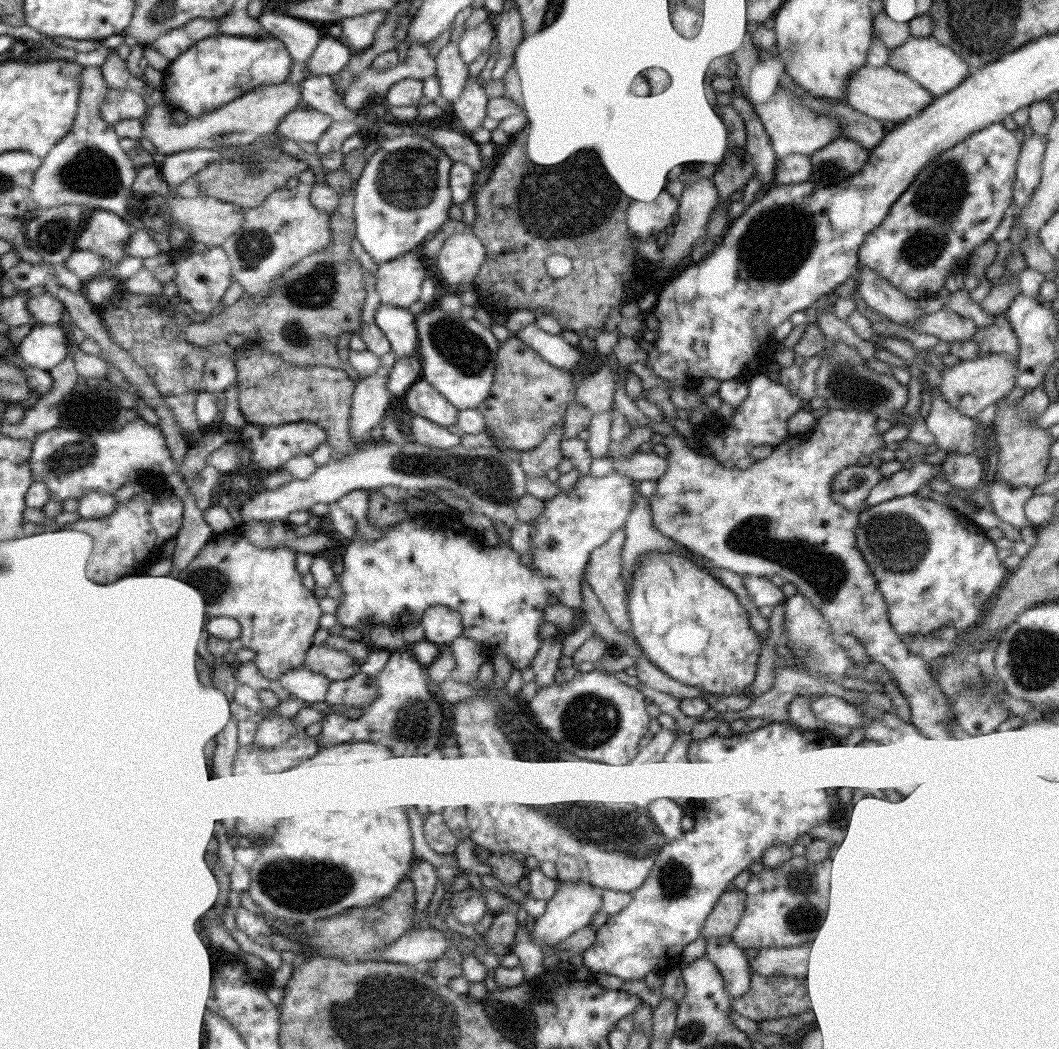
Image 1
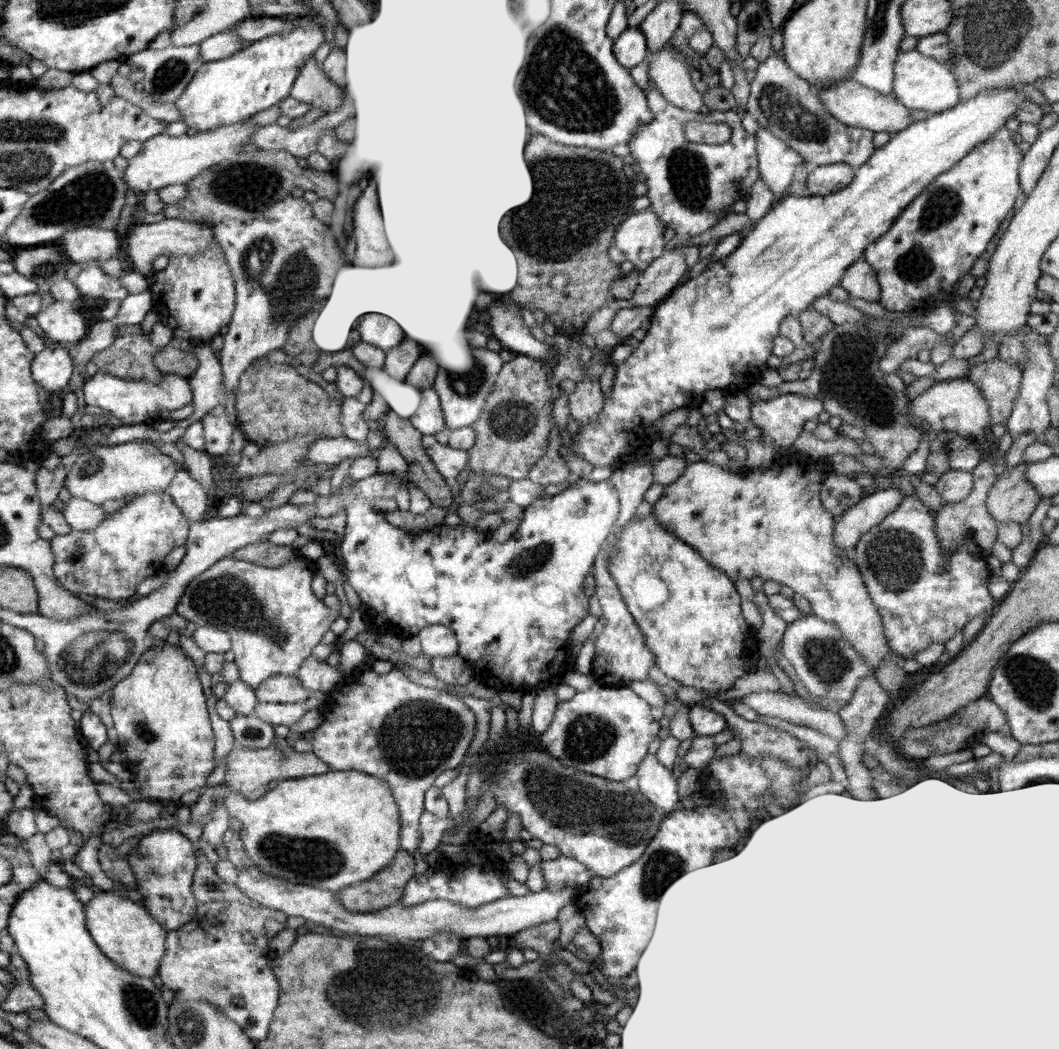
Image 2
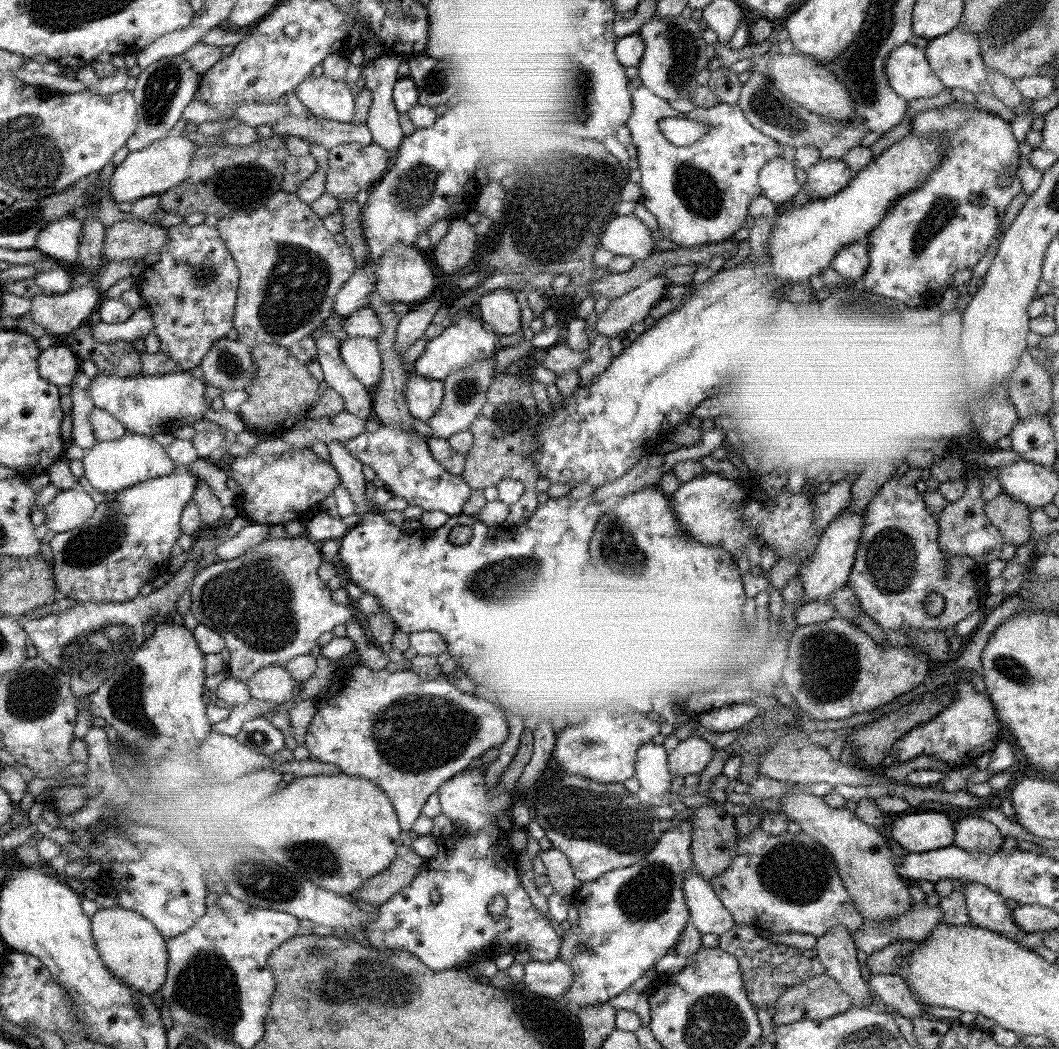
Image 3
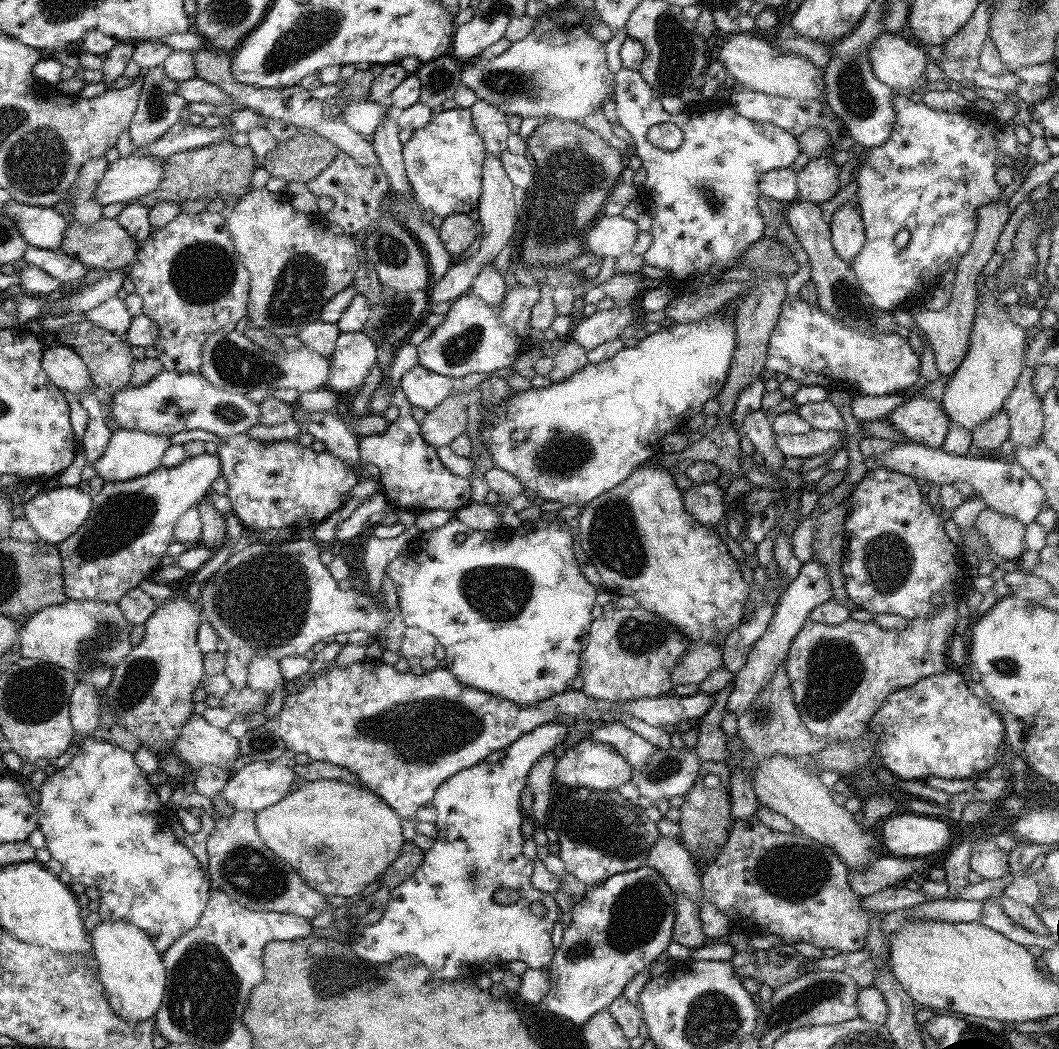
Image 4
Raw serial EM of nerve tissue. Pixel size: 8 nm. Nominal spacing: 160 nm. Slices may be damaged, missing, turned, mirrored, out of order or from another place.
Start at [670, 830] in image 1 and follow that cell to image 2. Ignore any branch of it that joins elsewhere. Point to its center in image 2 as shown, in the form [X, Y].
[659, 784]

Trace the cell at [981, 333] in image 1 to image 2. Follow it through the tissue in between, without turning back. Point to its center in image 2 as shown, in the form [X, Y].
[1000, 382]

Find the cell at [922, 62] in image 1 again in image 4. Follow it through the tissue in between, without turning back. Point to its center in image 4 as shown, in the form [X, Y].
[901, 64]

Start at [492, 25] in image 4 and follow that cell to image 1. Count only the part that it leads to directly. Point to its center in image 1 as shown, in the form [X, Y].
[475, 42]

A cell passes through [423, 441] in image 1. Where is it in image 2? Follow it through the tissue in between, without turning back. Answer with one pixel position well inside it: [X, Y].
[450, 463]

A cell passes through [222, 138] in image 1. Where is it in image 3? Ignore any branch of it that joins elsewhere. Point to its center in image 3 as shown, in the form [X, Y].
[168, 162]

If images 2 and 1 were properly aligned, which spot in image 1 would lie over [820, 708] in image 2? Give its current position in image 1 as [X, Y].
[819, 690]

